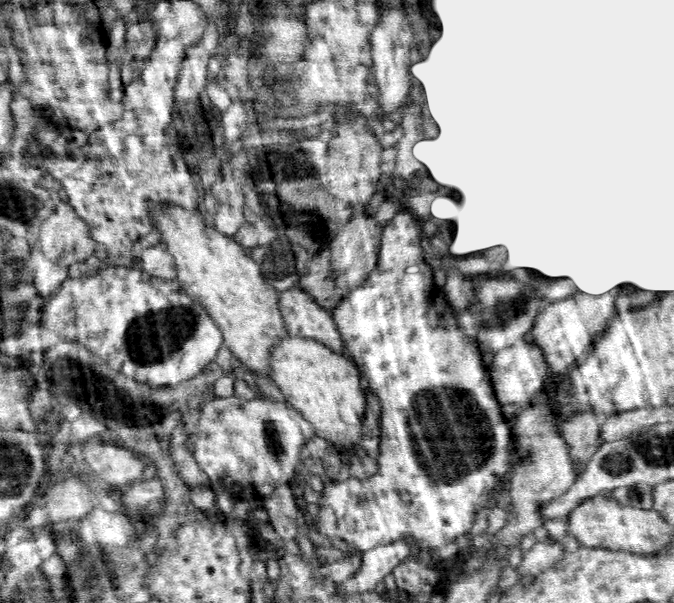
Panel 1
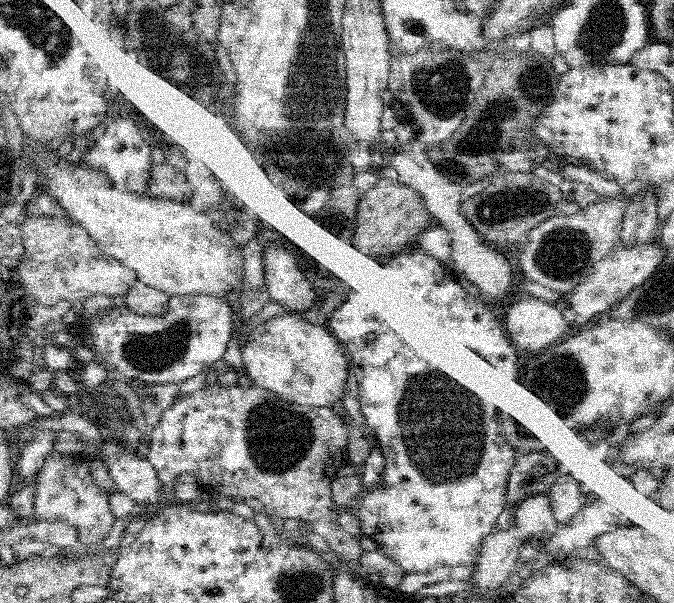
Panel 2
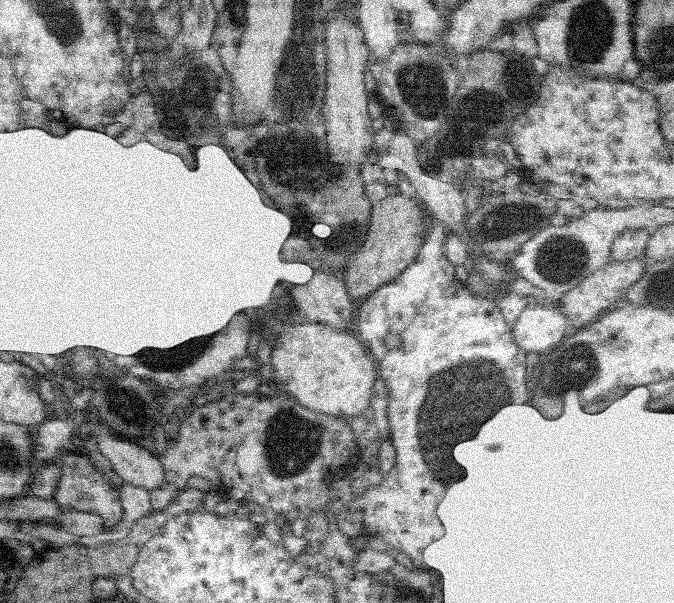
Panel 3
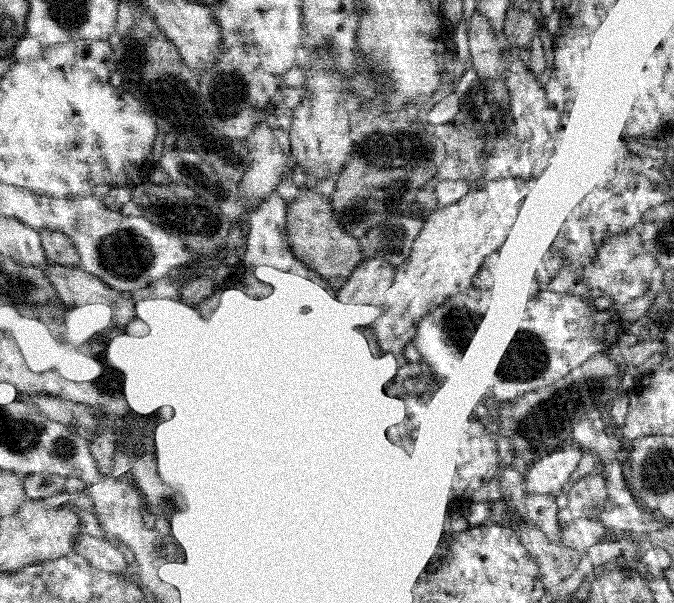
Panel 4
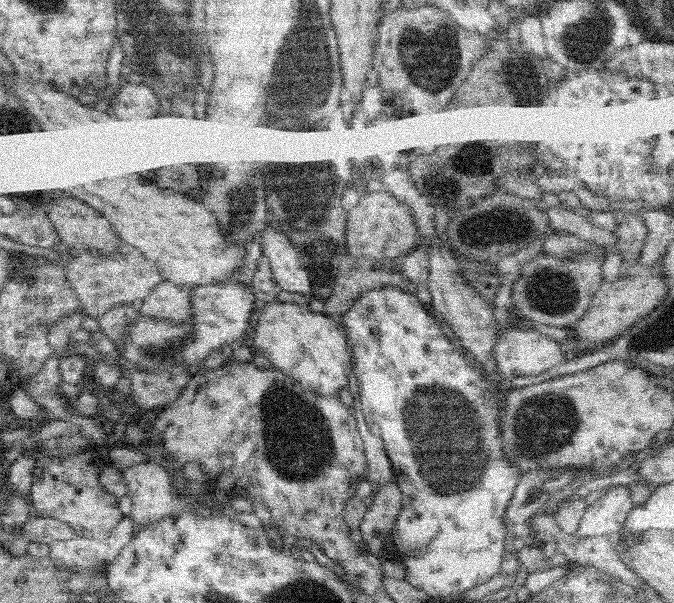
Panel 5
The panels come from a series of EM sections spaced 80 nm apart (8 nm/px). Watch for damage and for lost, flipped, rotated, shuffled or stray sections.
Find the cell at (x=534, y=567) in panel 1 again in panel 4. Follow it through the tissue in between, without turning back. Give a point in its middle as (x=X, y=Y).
(x=99, y=552)

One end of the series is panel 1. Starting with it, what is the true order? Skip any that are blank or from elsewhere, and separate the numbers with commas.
1, 4, 3, 2, 5

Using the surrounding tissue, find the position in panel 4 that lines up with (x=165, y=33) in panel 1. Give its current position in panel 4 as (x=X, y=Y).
(x=507, y=26)

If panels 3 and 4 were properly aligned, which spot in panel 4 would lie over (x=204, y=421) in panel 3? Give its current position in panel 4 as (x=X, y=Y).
(x=481, y=429)

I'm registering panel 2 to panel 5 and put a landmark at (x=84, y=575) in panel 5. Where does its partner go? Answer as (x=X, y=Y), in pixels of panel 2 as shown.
(x=83, y=579)

